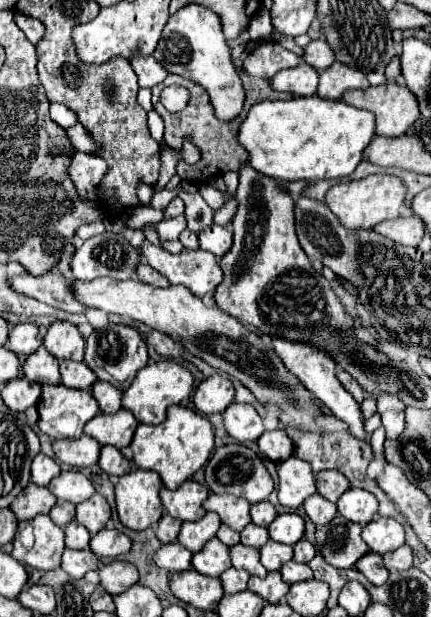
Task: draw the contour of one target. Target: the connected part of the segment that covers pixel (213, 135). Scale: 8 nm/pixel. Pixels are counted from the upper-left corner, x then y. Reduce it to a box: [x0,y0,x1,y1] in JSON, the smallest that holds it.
[152,61,280,183]

